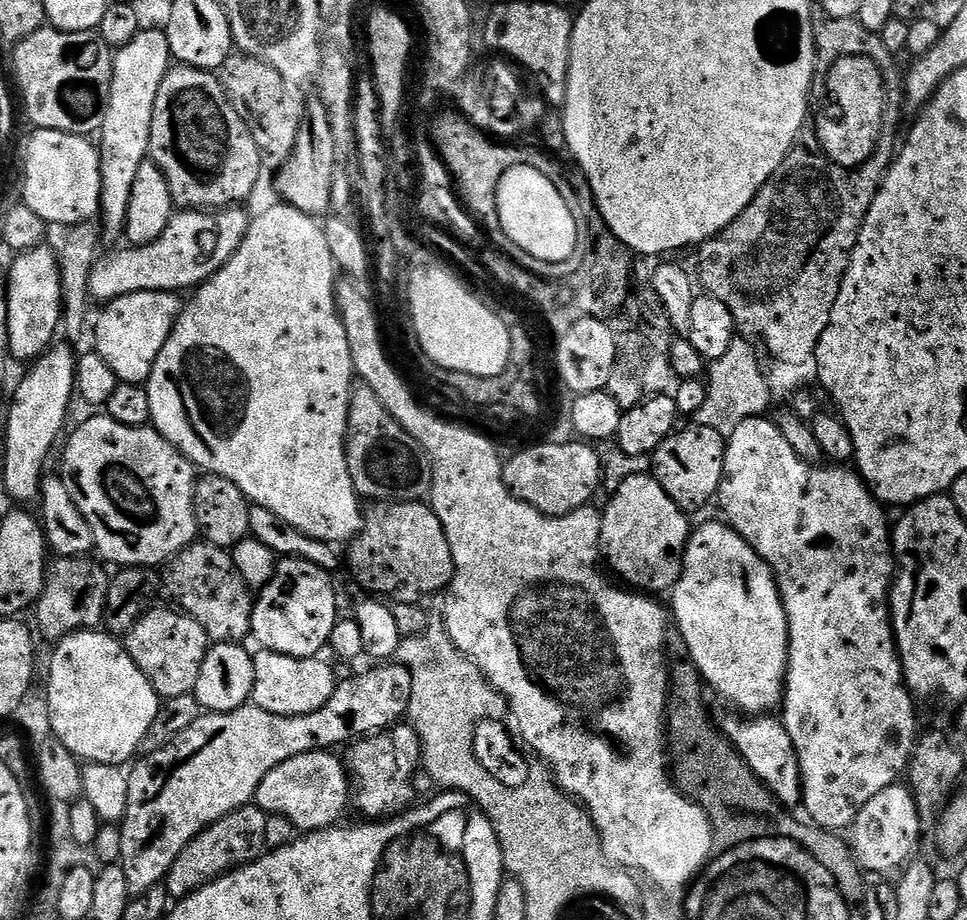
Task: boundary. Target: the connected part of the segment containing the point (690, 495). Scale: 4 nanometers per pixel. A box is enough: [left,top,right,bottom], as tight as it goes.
[650,423,726,514]

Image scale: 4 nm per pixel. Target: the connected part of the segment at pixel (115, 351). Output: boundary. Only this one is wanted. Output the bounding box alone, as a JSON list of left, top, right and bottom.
[94,292,182,385]

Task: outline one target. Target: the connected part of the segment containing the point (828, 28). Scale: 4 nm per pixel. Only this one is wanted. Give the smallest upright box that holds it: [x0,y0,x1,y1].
[698,14,906,366]

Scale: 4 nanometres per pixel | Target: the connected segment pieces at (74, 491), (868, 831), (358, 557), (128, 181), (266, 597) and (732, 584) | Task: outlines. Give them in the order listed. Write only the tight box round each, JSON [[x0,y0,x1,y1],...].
[[58,414,197,565],[852,782,924,876],[346,502,454,604],[98,27,172,233],[251,558,338,658],[671,523,788,714]]

